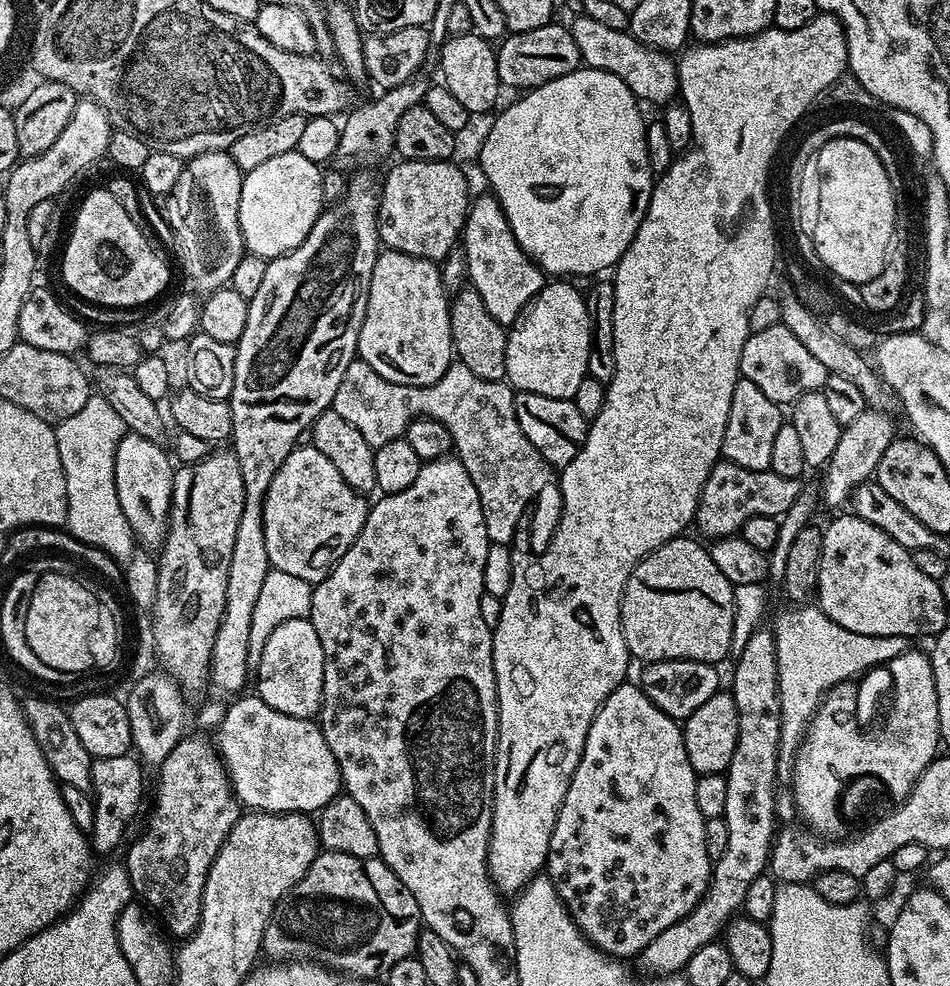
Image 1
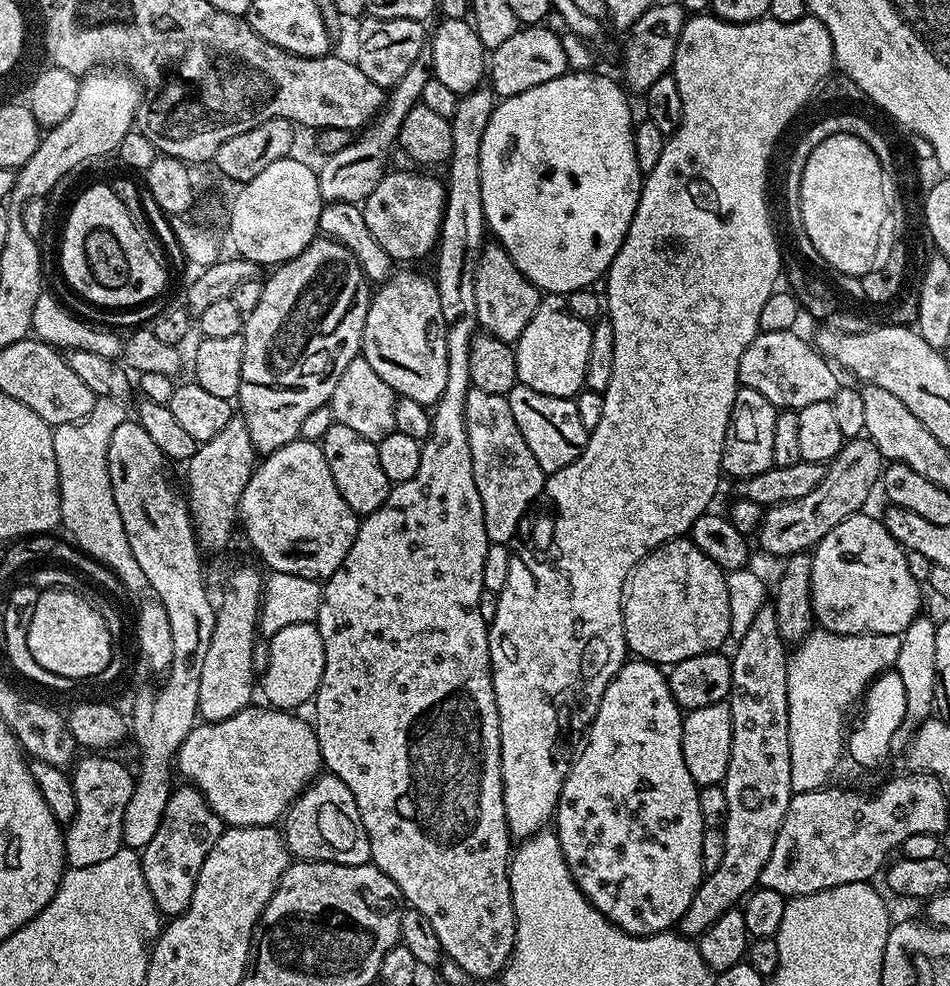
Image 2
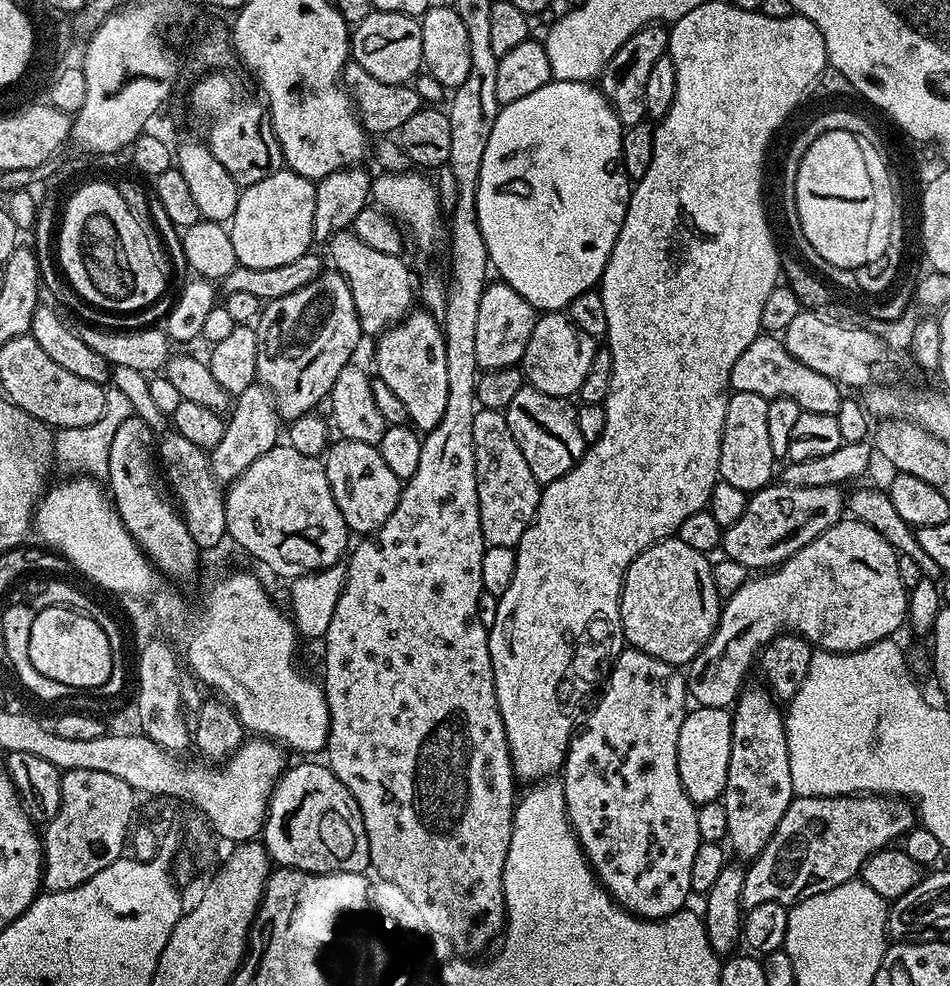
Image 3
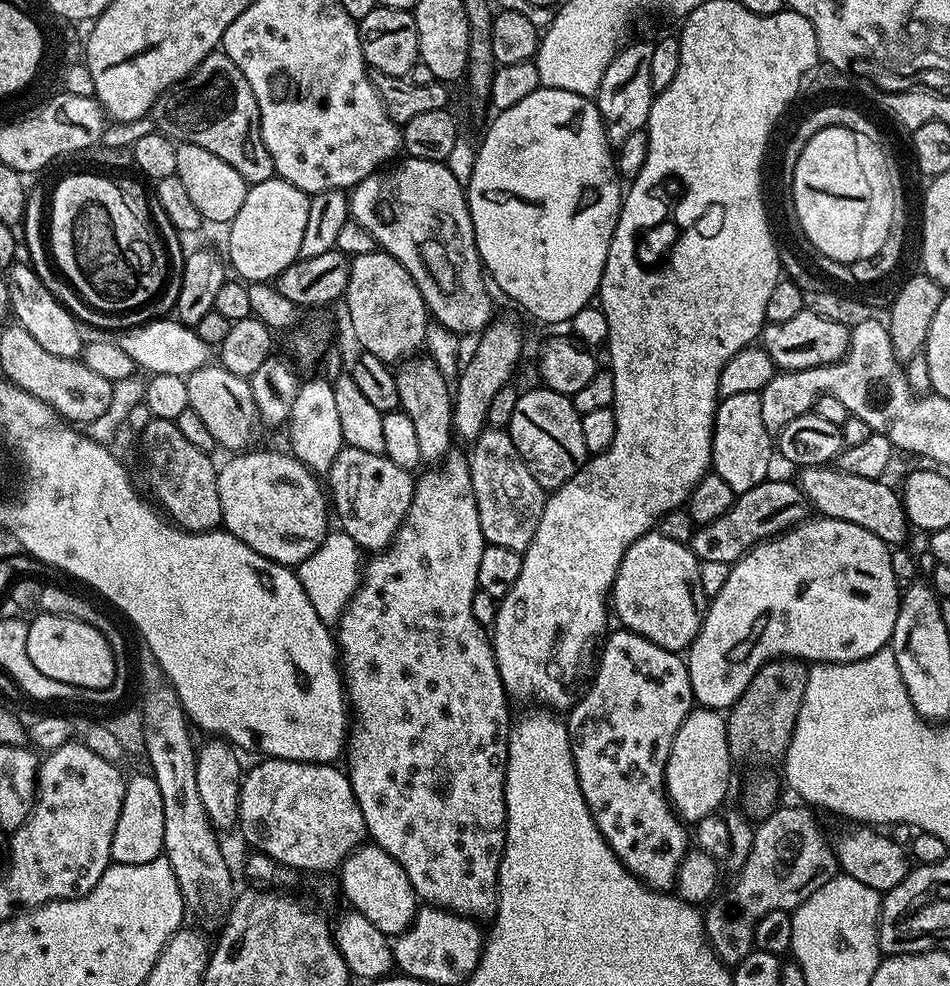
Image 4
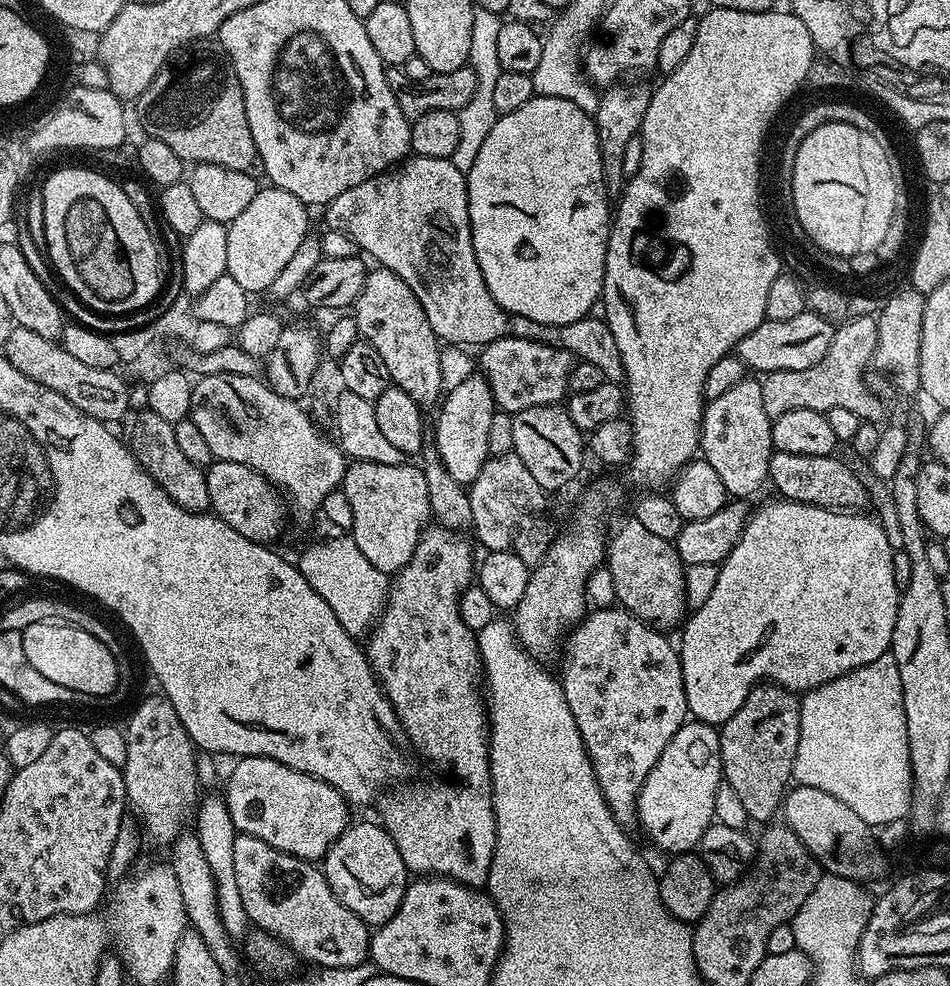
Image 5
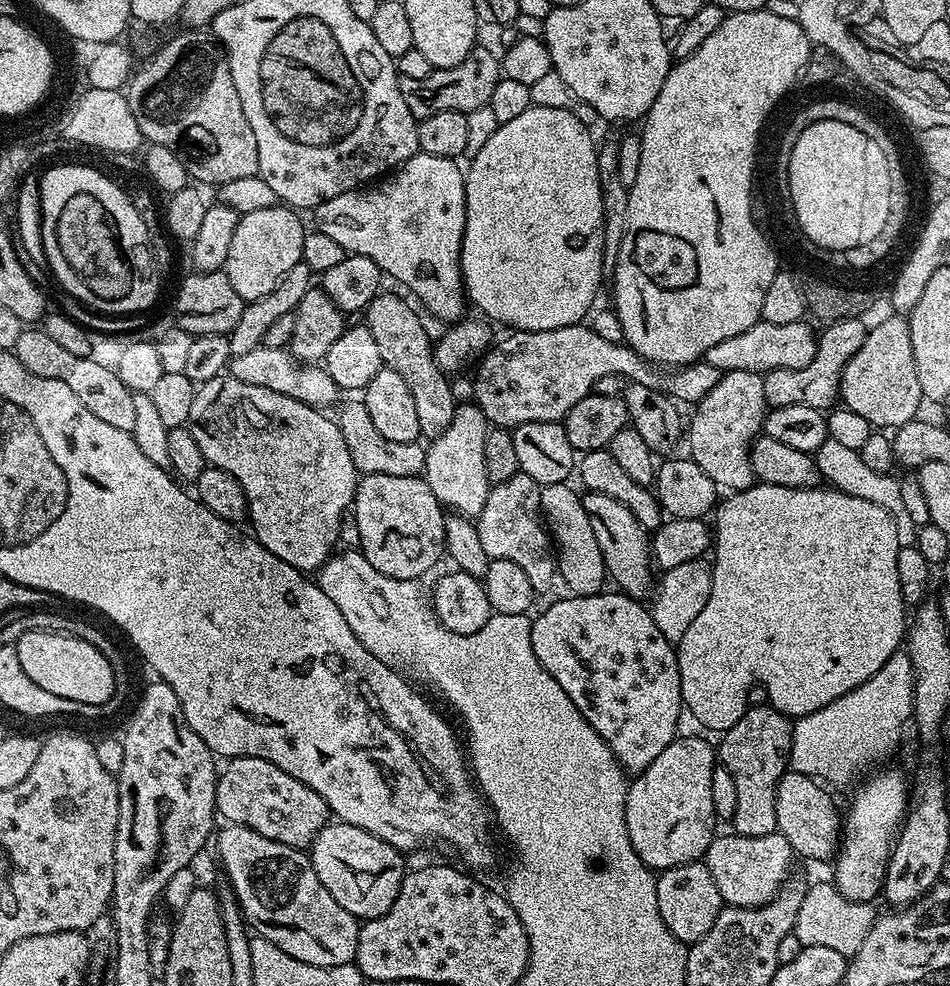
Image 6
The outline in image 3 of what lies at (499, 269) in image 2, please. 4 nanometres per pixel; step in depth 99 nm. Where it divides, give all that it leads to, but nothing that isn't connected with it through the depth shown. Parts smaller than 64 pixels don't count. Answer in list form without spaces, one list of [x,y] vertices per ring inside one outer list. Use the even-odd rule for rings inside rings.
[[[503,282],[485,284],[482,302],[478,302],[478,322],[474,333],[477,369],[499,370],[519,365],[537,319],[537,309],[526,302],[526,298],[518,294],[518,290]]]

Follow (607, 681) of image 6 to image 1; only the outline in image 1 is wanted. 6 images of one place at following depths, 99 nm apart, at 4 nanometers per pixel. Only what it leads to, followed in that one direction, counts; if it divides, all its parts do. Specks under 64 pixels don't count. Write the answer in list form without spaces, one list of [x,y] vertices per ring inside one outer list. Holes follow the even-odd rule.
[[[625,682],[610,693],[604,700],[604,705],[596,712],[594,722],[586,734],[584,749],[580,755],[578,766],[572,775],[570,786],[566,790],[566,798],[558,810],[558,818],[554,822],[554,834],[550,838],[546,875],[554,882],[566,910],[572,916],[572,921],[580,927],[580,932],[592,943],[599,952],[613,958],[639,957],[640,952],[666,930],[666,926],[674,926],[678,918],[690,914],[694,906],[704,897],[708,890],[708,880],[712,876],[714,861],[706,854],[706,830],[704,816],[698,810],[698,802],[694,799],[694,786],[698,773],[690,766],[690,758],[686,754],[684,733],[681,725],[667,716],[650,698],[644,689],[636,682]]]

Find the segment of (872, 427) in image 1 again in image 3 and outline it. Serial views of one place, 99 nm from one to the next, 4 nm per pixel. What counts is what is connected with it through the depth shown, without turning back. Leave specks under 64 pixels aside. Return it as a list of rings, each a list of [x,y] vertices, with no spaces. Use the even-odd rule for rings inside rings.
[[[773,482],[760,488],[749,495],[746,510],[738,518],[738,522],[723,531],[720,543],[723,555],[749,570],[779,567],[794,553],[843,519],[846,498],[841,492],[843,491],[837,485],[792,487],[783,482]]]

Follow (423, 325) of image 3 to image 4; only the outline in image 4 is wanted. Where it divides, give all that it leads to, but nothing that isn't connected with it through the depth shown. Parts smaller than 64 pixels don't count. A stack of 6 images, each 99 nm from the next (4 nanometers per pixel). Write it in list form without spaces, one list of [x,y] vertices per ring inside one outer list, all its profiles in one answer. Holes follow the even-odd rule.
[[[409,358],[395,369],[399,411],[404,412],[414,422],[418,437],[418,454],[428,466],[435,465],[449,451],[454,433],[452,426],[452,406],[454,392],[450,380],[444,377],[429,358]]]

